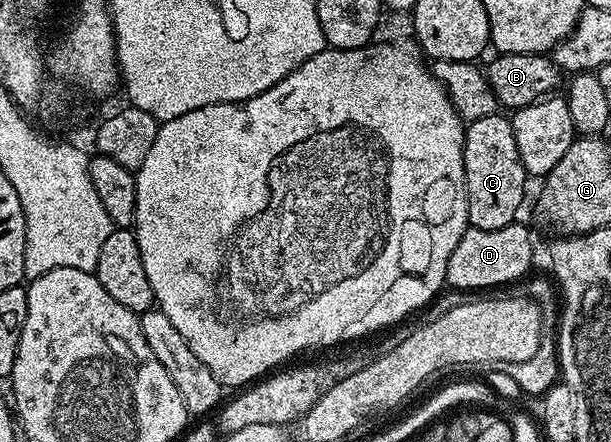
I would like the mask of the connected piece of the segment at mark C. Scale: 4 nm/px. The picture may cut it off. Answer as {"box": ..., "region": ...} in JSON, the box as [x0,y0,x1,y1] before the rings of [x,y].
{"box":[465,111,527,231],"region":[[[498,111],[491,115],[483,115],[483,119],[475,119],[465,125],[465,190],[467,191],[467,207],[469,223],[474,229],[495,231],[499,227],[507,227],[518,220],[517,212],[525,201],[525,181],[527,174],[515,145],[515,131],[512,120],[504,112]]]}

